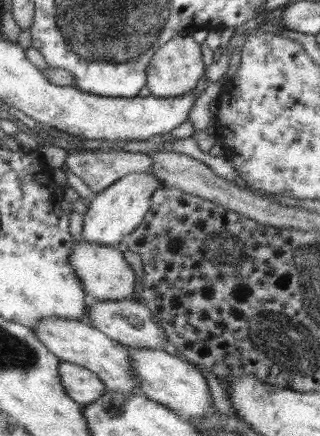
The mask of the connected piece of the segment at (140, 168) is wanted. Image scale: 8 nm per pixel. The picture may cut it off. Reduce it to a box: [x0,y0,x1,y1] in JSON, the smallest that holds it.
[66,147,154,195]

